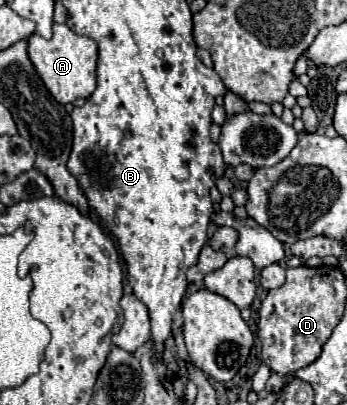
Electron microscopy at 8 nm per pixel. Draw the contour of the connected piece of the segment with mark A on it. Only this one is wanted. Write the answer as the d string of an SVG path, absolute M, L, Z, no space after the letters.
M54 24L54 36L50 40L32 34L28 38L28 56L34 68L38 70L38 76L42 78L44 86L60 104L68 104L78 98L88 98L96 90L96 42L92 38L74 34L66 24Z

